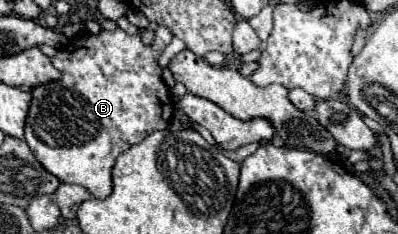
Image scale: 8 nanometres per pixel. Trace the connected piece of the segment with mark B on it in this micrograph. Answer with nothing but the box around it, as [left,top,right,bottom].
[26,26,174,200]

